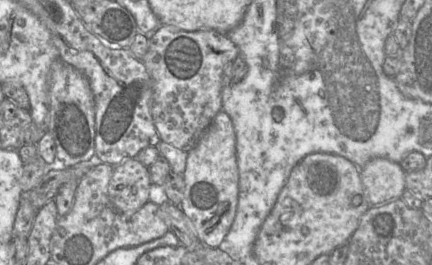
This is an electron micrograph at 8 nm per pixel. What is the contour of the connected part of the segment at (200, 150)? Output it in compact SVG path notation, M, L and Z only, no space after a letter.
M223 110L219 111L196 145L187 153L186 169L183 173L185 191L179 207L192 221L199 240L211 248L218 248L234 221L239 193L236 135L229 115Z

